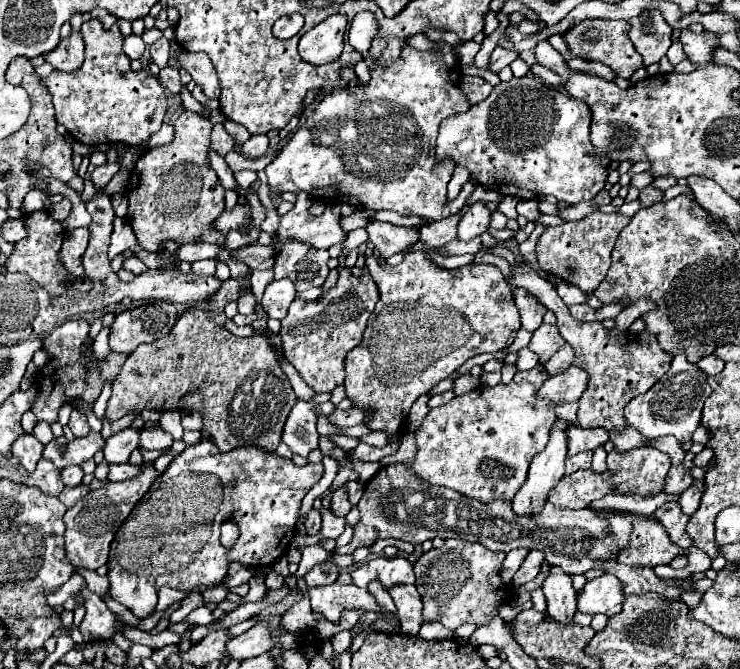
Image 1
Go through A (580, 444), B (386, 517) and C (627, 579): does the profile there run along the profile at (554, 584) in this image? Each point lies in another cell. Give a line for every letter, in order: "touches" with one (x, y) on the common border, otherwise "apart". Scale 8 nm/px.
A: apart
B: touches (562, 568)
C: apart

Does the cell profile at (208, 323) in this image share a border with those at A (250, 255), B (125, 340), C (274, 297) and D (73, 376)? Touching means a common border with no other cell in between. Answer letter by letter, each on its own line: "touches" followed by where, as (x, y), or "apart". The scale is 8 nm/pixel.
A: apart
B: touches (141, 343)
C: apart
D: touches (119, 369)

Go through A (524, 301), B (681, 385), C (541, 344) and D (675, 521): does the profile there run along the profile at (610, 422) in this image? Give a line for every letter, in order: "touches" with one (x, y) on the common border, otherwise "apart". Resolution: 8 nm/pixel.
A: touches (531, 295)
B: touches (645, 392)
C: touches (560, 333)
D: apart

